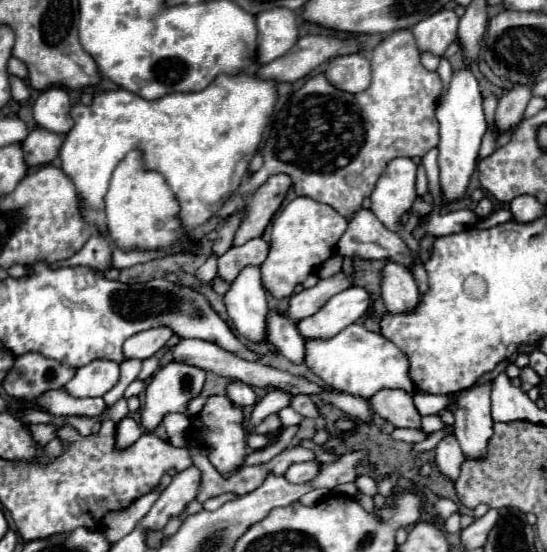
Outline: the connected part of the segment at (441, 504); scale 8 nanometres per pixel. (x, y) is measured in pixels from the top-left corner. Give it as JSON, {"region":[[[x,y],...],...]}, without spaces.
{"region":[[[439,498],[439,500],[433,504],[433,512],[435,512],[435,516],[439,516],[441,520],[447,520],[451,514],[457,512],[457,504],[455,504],[453,500]]]}

